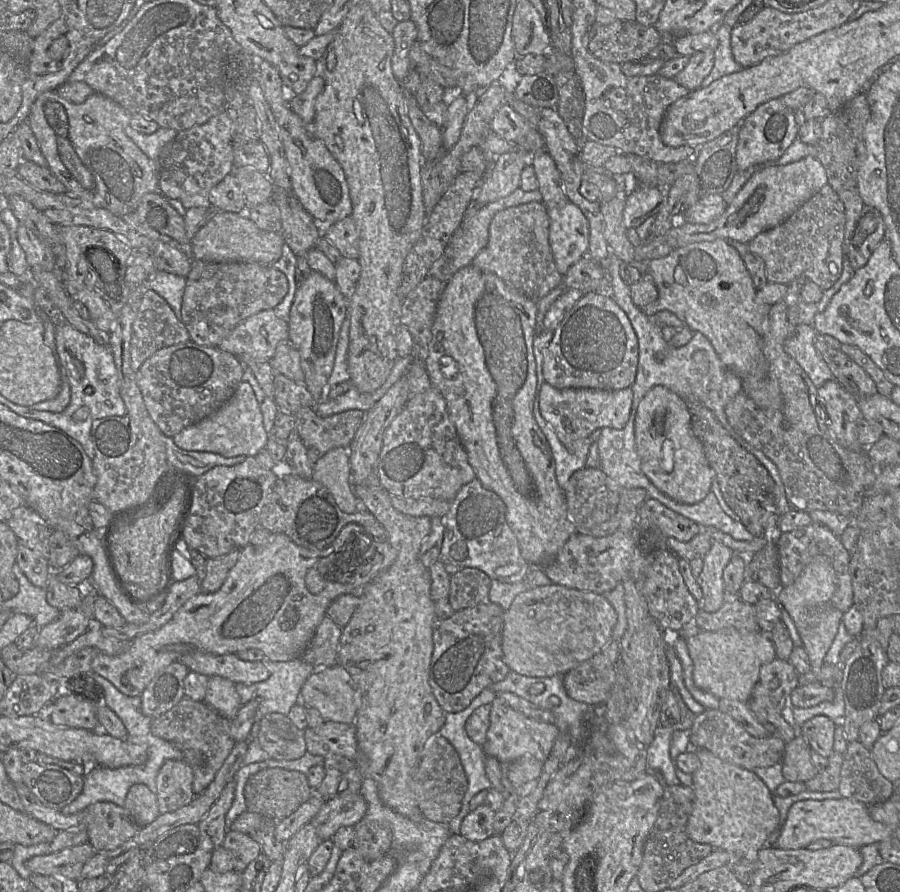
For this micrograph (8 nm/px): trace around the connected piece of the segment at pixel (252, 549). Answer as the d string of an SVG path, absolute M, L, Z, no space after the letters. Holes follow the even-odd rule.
M356 523L347 524L338 537L323 549L307 549L283 533L271 533L267 544L248 544L240 550L235 566L219 590L213 593L200 592L191 597L170 621L155 631L143 633L131 640L122 654L109 656L100 652L91 663L91 673L107 679L126 696L141 697L159 671L193 649L215 655L259 649L266 658L277 662L300 658L331 603L356 588L363 588L389 568L397 555L398 550L388 541L373 541L364 528ZM359 539L362 539L362 546L357 547L355 543ZM351 541L354 549L358 548L361 553L354 559L352 569L348 567L346 577L336 583L334 572L331 571L324 589L318 594L310 593L305 580L308 571L321 558L343 553Z

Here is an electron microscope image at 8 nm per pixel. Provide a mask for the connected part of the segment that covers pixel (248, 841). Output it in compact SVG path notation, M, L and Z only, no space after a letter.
M228 830L222 845L233 856L234 870L243 873L260 854L260 845L248 834Z

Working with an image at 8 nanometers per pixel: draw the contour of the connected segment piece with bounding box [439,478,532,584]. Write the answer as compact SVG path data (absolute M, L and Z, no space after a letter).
M476 478L464 485L451 501L450 509L441 517L444 526L443 543L440 560L461 568L477 568L487 574L491 580L503 583L522 582L532 567L522 556L517 537L506 521L506 506L503 500L493 491L486 489Z

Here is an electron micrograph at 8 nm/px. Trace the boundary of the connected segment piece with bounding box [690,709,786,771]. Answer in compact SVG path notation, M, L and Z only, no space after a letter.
M716 709L705 710L697 715L690 730L691 749L706 749L722 761L750 771L781 763L784 756L786 744L781 738L773 735L765 738L756 738L750 735L731 716Z

